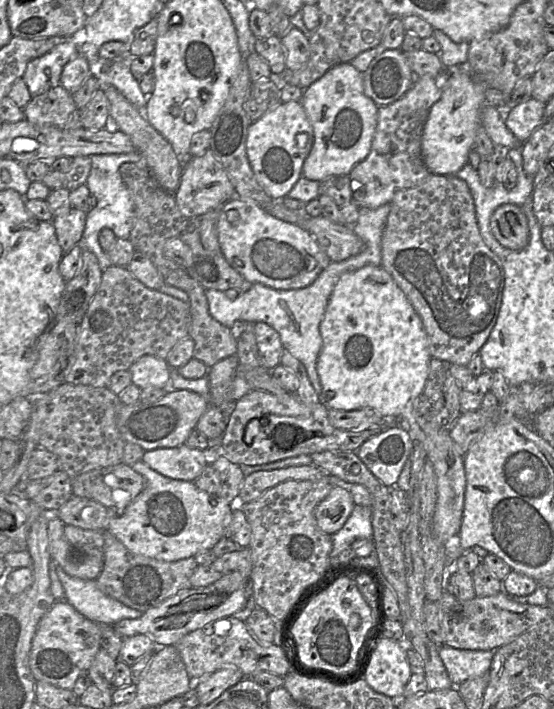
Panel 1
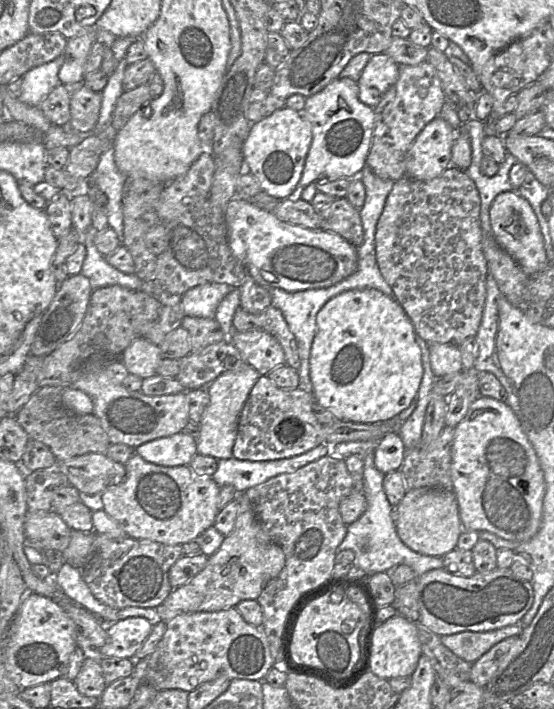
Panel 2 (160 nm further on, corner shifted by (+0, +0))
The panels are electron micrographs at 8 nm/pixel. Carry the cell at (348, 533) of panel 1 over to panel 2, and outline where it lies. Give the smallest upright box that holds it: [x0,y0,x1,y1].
[337,452,443,576]

